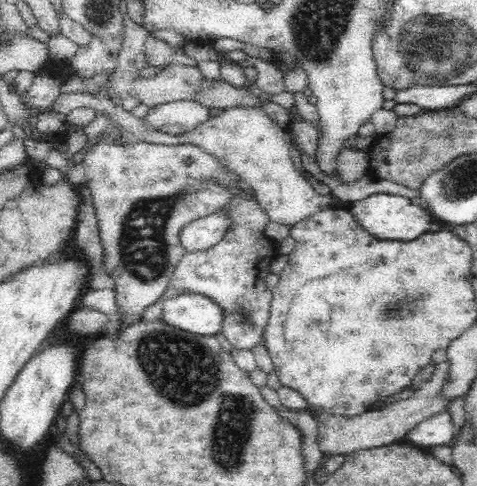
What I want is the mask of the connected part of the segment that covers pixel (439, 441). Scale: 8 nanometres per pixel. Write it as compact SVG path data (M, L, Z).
M449 409L420 420L404 437L404 441L429 450L433 446L448 445L454 439L454 423Z

